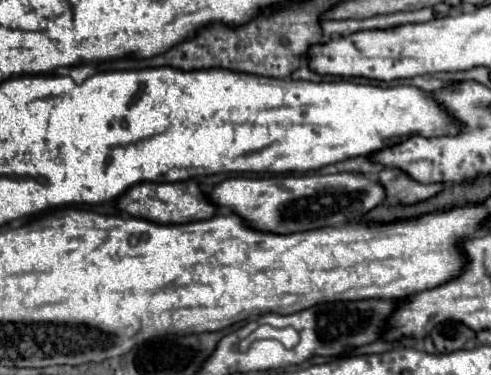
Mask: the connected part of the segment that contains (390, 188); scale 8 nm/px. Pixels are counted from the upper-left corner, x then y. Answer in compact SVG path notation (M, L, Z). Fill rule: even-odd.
M383 169L379 173L379 183L383 185L383 189L387 189L387 203L395 201L399 205L415 205L427 201L443 189L441 183L421 185L403 175L399 169Z

